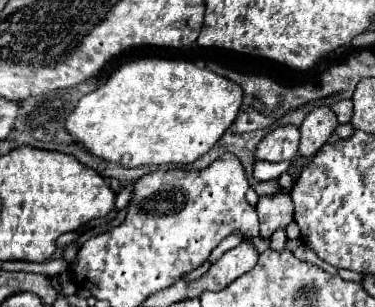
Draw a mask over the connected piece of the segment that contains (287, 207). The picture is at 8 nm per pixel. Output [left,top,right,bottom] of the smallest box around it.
[256,192,294,238]

